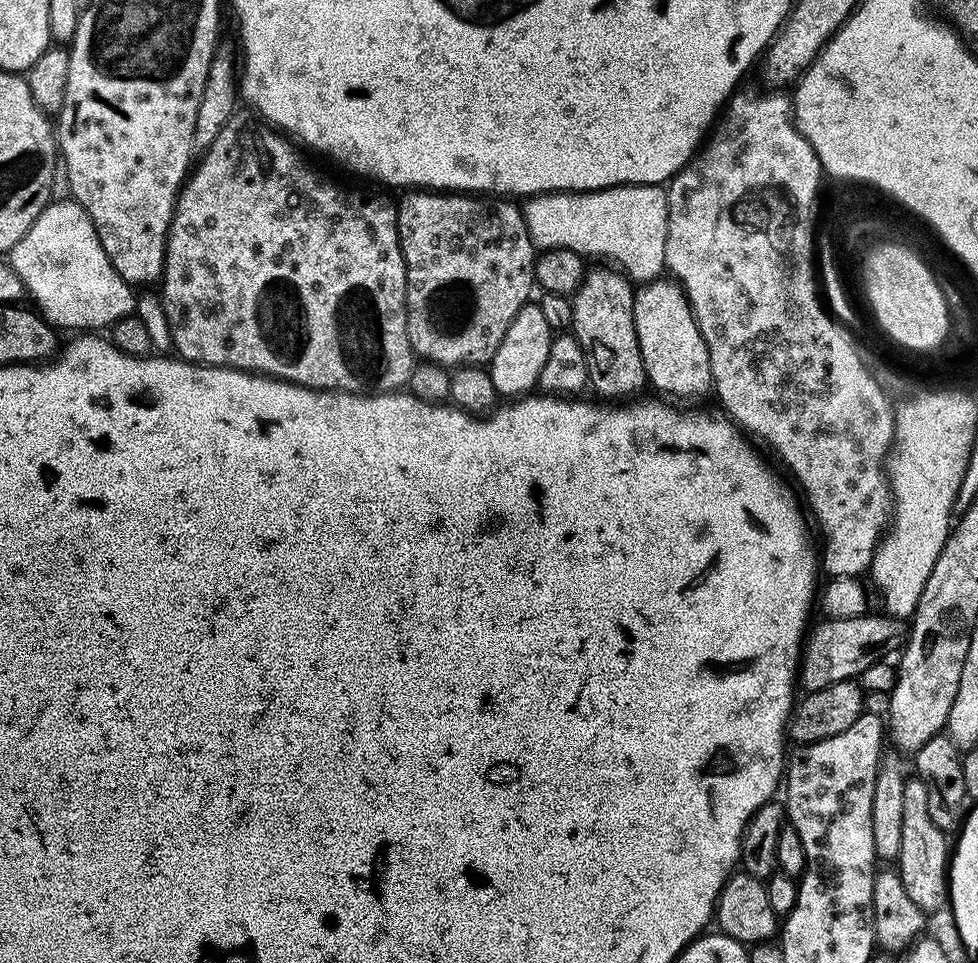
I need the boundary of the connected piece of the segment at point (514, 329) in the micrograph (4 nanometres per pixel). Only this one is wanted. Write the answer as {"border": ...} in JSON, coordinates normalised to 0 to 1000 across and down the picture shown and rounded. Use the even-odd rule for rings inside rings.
{"border":[[[551,315],[536,316],[534,322],[526,326],[526,334],[521,334],[521,343],[517,343],[517,351],[513,351],[505,372],[498,379],[501,393],[512,412],[535,413],[551,400],[554,380],[558,380],[558,368],[562,363],[565,352],[564,340],[562,334],[558,334]]]}

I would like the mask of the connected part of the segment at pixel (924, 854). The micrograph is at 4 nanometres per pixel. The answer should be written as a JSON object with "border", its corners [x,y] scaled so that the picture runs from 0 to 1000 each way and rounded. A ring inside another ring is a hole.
{"border":[[[939,808],[925,809],[922,836],[922,879],[918,890],[918,904],[922,912],[922,920],[926,920],[926,928],[941,942],[946,949],[953,949],[970,938],[970,894],[971,872],[959,858],[955,858],[955,849],[951,849],[951,828],[947,825],[947,816]]]}

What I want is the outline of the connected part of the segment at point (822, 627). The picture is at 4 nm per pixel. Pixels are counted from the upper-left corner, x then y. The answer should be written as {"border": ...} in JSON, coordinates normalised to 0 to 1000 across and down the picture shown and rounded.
{"border":[[[907,638],[892,639],[856,644],[843,642],[834,653],[831,651],[825,657],[816,695],[816,710],[822,719],[840,717],[845,712],[853,712],[853,708],[877,704],[901,684],[900,673],[912,673],[916,668],[921,668],[926,652],[925,649],[920,649],[923,647],[919,643]]]}

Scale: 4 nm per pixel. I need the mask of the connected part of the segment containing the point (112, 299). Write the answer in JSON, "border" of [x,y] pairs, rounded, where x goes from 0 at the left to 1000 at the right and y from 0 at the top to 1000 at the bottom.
{"border":[[[57,206],[48,212],[43,222],[39,222],[35,235],[31,235],[31,239],[27,239],[24,247],[12,256],[10,273],[18,289],[22,289],[28,306],[37,310],[36,319],[41,327],[58,342],[110,343],[124,330],[139,323],[140,304],[136,296],[130,295],[121,280],[117,280],[112,268],[108,268],[108,260],[104,260],[100,251],[92,222],[73,206]]]}

